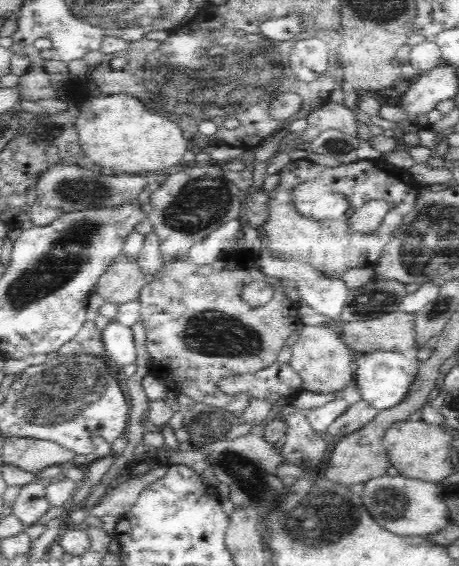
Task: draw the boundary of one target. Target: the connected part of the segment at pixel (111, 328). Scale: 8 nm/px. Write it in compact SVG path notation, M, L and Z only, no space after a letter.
M113 319L103 329L105 355L123 368L125 365L136 361L136 344L131 326L126 326Z

